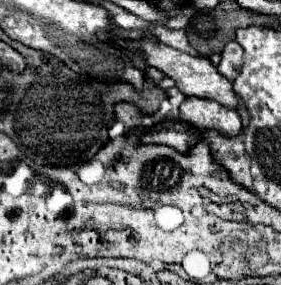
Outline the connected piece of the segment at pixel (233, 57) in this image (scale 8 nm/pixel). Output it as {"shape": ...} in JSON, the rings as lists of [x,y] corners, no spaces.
{"shape":[[[229,41],[225,49],[221,51],[221,61],[217,65],[219,73],[225,75],[229,81],[233,81],[243,65],[243,47],[237,41]]]}

